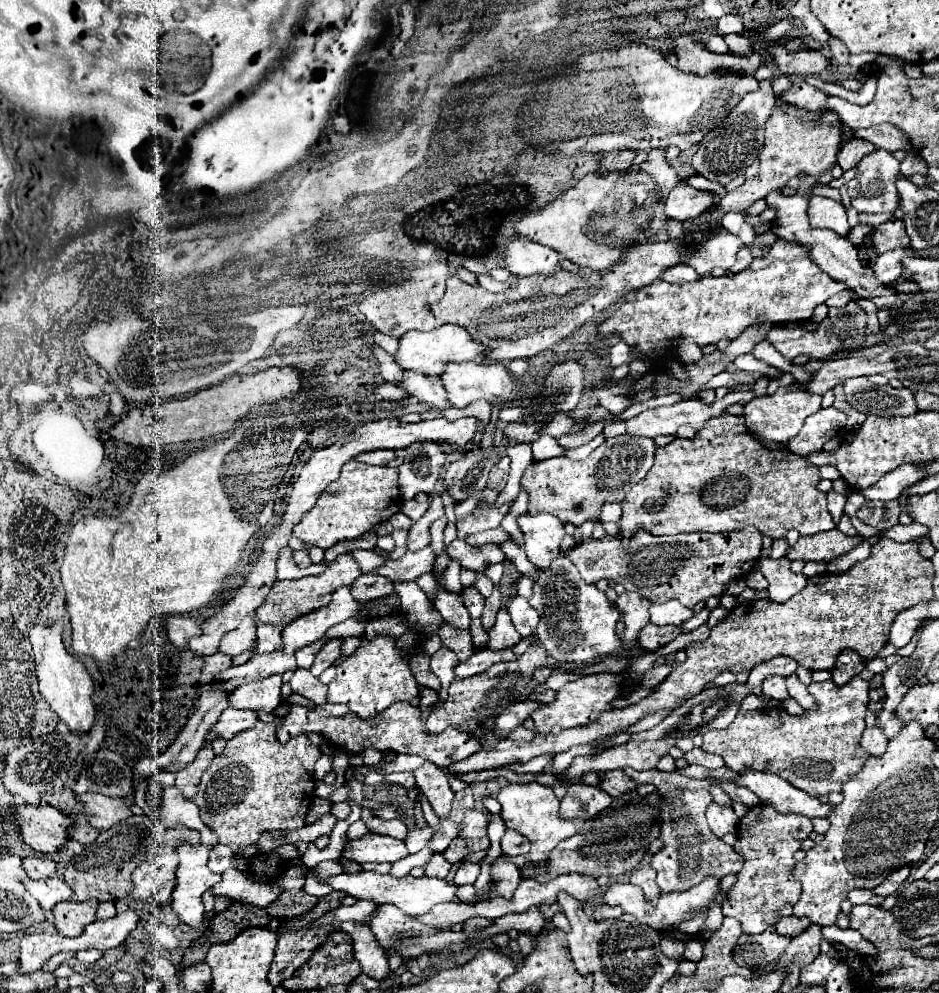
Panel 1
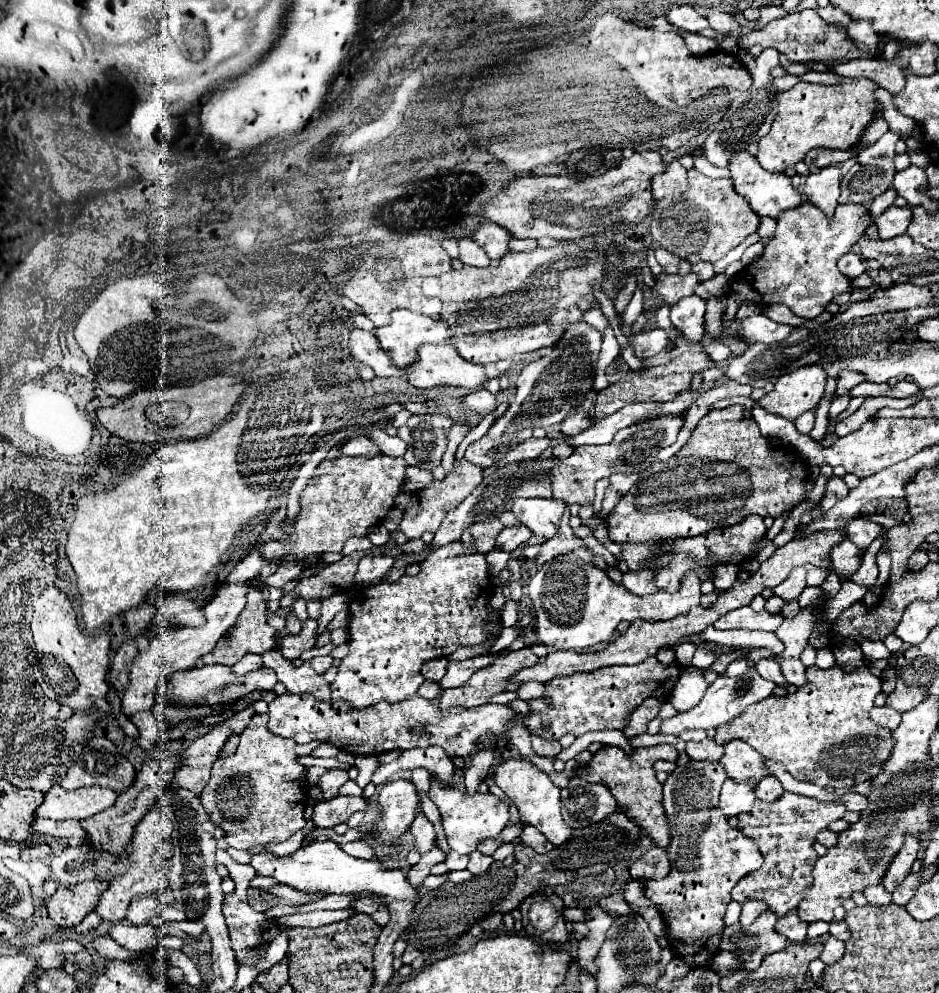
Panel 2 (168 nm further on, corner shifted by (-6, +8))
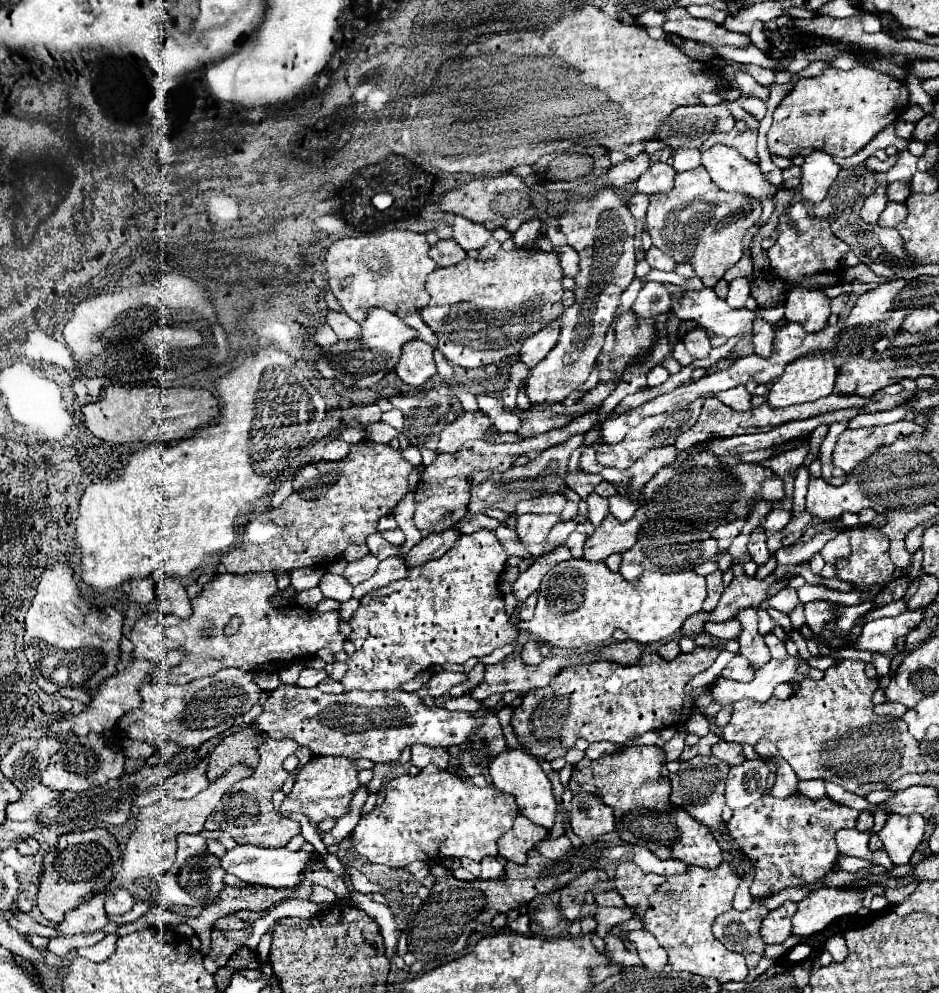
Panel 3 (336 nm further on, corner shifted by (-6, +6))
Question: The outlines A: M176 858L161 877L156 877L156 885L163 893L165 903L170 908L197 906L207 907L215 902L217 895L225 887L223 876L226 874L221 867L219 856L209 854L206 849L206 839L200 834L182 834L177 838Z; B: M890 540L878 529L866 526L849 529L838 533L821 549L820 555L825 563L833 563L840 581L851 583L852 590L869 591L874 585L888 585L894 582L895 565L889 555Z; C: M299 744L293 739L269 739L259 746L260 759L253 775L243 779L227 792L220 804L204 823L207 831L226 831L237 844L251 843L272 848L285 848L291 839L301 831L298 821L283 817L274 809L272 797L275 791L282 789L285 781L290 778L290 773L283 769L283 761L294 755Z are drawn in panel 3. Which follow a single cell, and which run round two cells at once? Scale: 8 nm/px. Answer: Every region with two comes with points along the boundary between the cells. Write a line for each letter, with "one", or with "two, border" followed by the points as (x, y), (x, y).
A: one
B: two, border (848, 532), (850, 553), (843, 558), (838, 558), (833, 563)
C: one

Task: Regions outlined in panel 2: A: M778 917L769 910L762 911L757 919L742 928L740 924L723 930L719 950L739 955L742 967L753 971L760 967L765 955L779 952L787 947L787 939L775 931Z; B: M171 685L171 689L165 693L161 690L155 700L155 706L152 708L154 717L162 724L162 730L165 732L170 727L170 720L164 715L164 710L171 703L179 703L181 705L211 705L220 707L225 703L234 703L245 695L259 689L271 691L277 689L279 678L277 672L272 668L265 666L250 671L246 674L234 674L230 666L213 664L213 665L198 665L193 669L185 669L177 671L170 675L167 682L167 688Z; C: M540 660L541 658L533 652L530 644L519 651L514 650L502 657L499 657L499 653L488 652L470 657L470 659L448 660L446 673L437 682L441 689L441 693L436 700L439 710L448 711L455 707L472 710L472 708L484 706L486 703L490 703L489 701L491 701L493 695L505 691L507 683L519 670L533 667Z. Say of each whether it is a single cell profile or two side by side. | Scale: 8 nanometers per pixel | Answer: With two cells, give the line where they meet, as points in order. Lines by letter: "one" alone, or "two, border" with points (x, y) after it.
A: one
B: one
C: two, border (499, 658), (479, 668), (459, 686), (441, 690)

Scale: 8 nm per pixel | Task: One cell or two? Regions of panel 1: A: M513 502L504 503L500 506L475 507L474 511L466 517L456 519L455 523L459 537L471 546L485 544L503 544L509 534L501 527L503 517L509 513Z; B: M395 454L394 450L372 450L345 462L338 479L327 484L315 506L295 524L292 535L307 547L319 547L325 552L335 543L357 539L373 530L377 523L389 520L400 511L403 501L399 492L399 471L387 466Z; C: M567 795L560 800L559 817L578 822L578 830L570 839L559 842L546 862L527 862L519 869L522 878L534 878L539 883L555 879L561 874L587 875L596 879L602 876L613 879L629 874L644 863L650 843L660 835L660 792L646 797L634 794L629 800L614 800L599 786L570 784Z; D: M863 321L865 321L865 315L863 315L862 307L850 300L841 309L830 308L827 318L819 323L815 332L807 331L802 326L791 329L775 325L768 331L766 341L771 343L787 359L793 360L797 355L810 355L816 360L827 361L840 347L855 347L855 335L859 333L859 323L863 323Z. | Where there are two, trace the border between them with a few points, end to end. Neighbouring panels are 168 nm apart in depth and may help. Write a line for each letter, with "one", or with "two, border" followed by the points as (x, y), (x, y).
A: two, border (500, 526), (481, 531), (463, 537)
B: two, border (353, 458), (368, 464), (386, 466)
C: two, border (614, 800), (609, 806), (591, 818), (579, 823)
D: one

